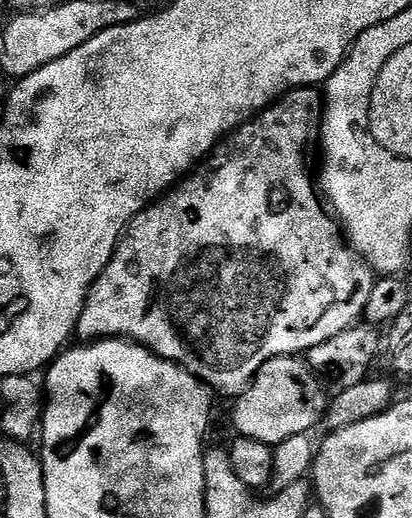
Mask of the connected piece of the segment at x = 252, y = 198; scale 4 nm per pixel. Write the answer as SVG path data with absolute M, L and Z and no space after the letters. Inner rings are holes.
M295 87L293 91L287 91L265 111L261 111L247 123L241 123L231 135L225 135L211 155L187 178L177 183L155 203L139 211L120 236L120 244L117 245L112 260L108 262L106 269L102 269L102 273L89 289L84 308L76 322L75 334L81 335L81 340L84 341L127 339L139 343L154 352L159 359L169 359L171 363L185 367L195 379L199 379L217 396L236 397L252 382L252 378L266 361L279 355L299 356L301 353L307 353L311 347L322 345L322 341L338 337L338 333L342 333L346 328L357 326L358 320L363 316L366 301L370 299L374 272L348 246L339 222L326 210L313 176L312 179L308 176L308 146L311 143L313 146L321 115L322 95L316 87Z

